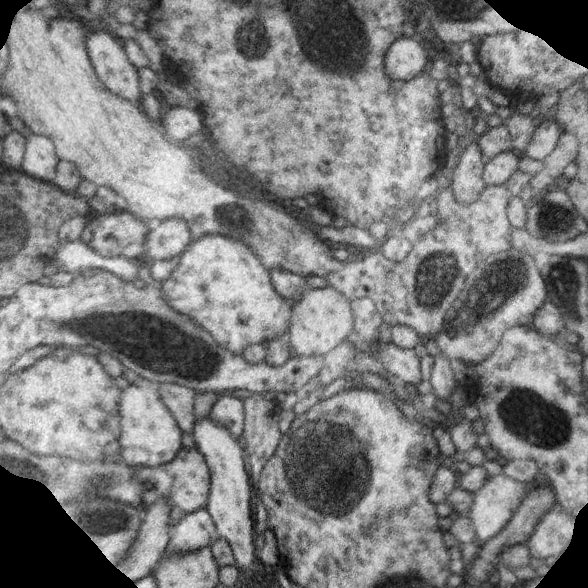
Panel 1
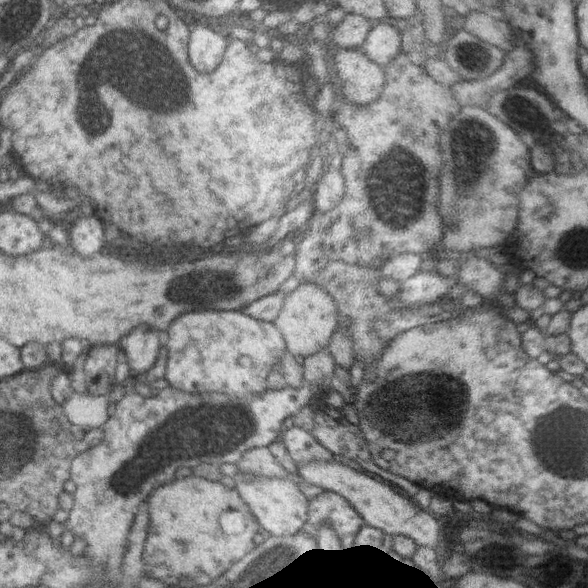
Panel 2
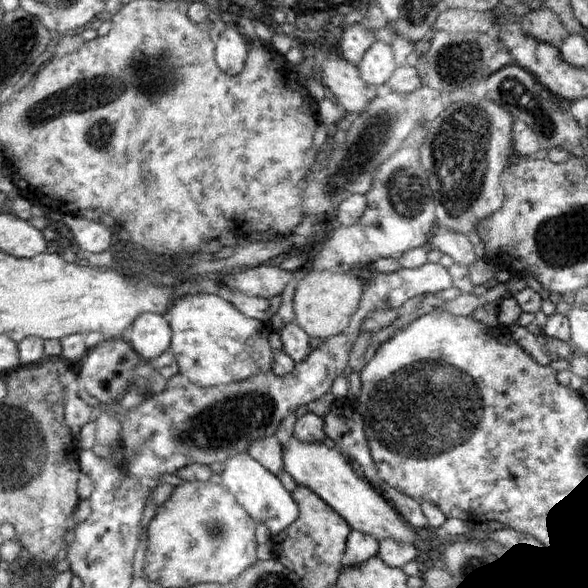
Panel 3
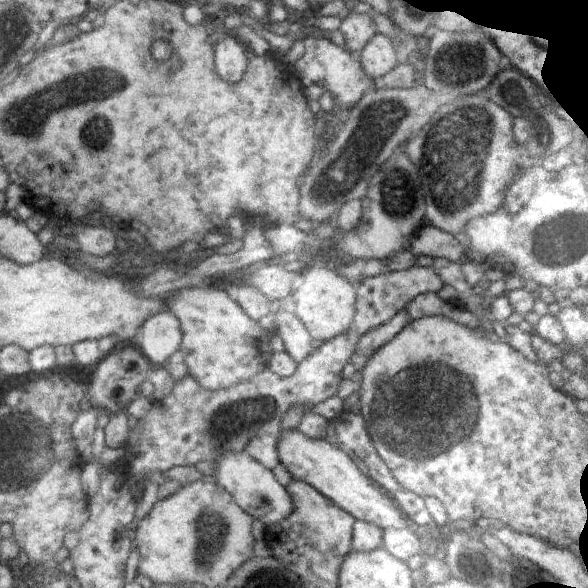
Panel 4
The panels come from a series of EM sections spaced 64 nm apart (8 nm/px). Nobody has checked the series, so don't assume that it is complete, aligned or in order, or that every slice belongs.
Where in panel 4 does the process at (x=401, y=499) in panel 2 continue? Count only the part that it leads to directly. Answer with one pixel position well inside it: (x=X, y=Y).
(x=316, y=462)

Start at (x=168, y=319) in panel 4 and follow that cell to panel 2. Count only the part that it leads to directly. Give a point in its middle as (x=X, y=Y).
(x=142, y=348)

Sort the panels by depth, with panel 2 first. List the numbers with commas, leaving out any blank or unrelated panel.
2, 1, 3, 4

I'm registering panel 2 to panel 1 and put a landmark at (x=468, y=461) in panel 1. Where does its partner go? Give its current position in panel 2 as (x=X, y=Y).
(x=545, y=316)

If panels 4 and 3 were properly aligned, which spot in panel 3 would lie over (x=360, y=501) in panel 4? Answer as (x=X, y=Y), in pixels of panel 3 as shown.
(x=355, y=505)

